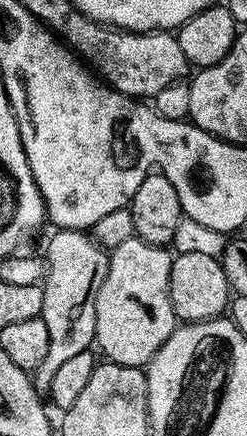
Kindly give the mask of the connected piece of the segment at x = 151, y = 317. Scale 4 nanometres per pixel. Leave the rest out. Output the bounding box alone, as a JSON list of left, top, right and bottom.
[94,236,176,369]

